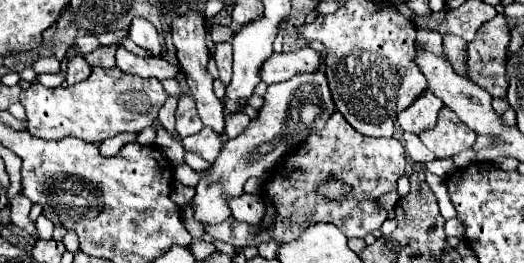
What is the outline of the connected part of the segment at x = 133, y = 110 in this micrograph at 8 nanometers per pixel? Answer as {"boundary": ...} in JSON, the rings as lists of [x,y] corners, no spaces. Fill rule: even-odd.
{"boundary":[[[93,67],[85,81],[69,87],[47,89],[43,85],[31,85],[19,97],[27,109],[27,131],[31,135],[41,139],[77,137],[89,143],[101,143],[103,139],[115,137],[123,131],[139,133],[157,119],[165,99],[167,93],[159,79],[129,75],[119,67]]]}

